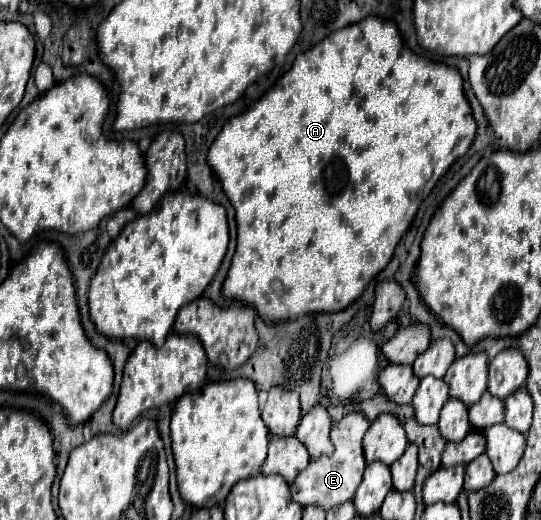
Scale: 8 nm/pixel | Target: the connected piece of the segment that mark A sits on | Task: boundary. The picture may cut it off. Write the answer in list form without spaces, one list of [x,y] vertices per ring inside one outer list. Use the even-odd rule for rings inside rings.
[[[367,16],[359,24],[351,24],[347,28],[331,32],[331,36],[321,40],[315,48],[299,54],[293,62],[293,68],[273,86],[271,92],[257,100],[253,108],[233,116],[209,148],[207,162],[215,170],[217,178],[221,180],[223,192],[237,212],[237,252],[223,282],[223,296],[251,304],[267,320],[287,320],[307,312],[345,310],[361,296],[365,286],[389,264],[389,260],[393,258],[393,250],[413,222],[421,200],[429,196],[431,188],[447,172],[447,168],[469,150],[475,134],[477,124],[471,114],[469,100],[465,98],[459,70],[415,56],[403,44],[401,34],[391,20]]]

